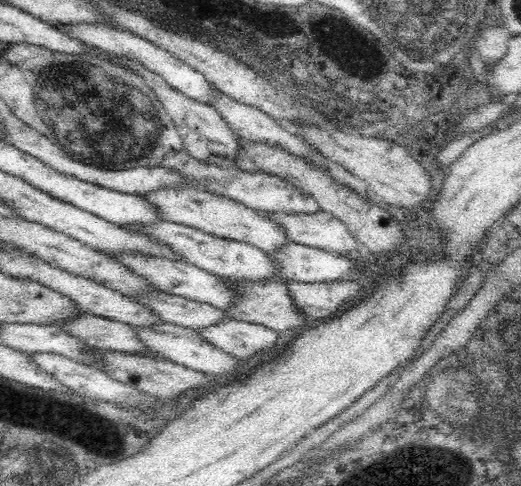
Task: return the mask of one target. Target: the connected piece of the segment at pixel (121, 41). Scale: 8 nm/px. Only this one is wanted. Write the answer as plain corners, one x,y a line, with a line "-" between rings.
84,23
71,26
57,25
57,29
91,45
91,47
96,47
104,52
111,53
111,55
118,55
121,58
139,61
146,69
161,75
171,88
174,88
188,98
192,98
194,101
211,105
222,94
218,87
202,75
202,72
194,67
190,67
187,63
178,59
172,52
166,51
158,45
154,45
151,41
127,29
120,28
119,26
90,25

